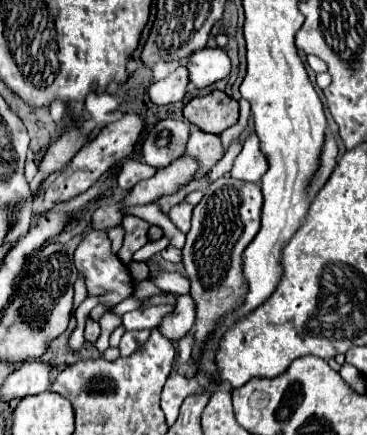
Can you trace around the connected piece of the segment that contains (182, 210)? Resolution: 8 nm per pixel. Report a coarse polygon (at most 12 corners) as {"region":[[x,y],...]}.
{"region":[[179,203],[169,219],[183,231],[189,231],[193,205]]}

